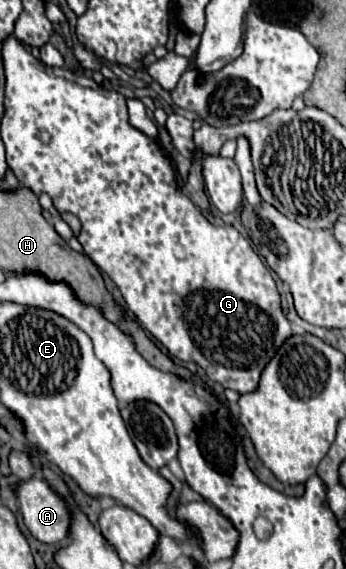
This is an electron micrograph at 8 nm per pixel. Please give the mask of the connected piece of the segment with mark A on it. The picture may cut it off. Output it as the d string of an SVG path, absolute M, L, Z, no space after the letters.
M42 476L22 482L18 504L34 538L44 544L60 544L68 538L72 522L68 502Z

